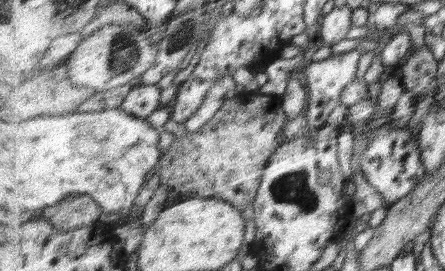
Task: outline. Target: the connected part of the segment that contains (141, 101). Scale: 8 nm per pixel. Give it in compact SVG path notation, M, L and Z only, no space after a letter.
M138 85L130 91L121 108L147 119L163 107L161 103L163 89L161 85Z

